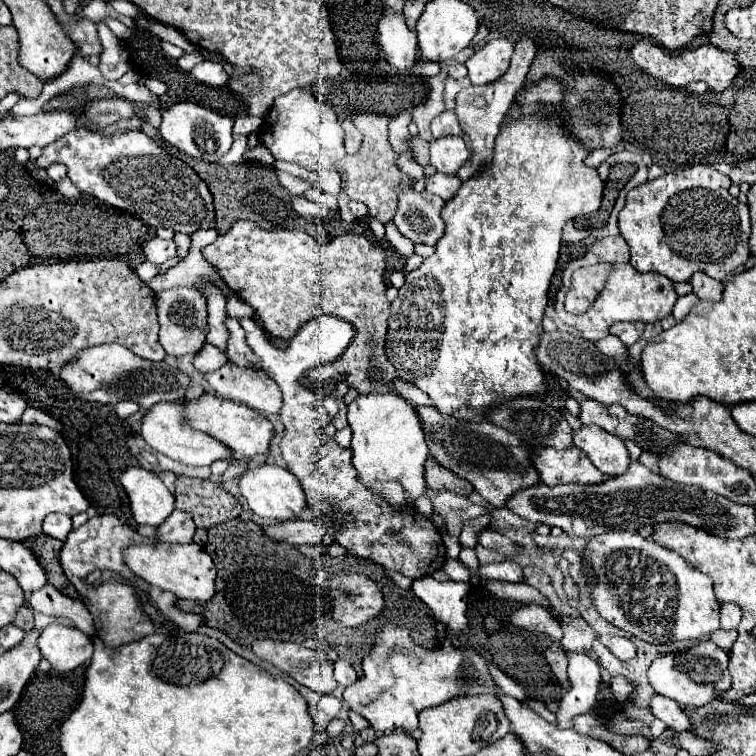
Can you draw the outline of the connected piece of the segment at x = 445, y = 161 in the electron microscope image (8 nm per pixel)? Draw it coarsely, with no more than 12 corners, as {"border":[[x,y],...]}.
{"border":[[463,136],[431,142],[437,172],[457,174],[469,160]]}

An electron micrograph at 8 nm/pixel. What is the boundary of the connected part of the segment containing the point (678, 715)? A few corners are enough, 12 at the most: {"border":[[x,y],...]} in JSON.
{"border":[[655,694],[649,708],[669,728],[687,730],[689,718],[677,702]]}

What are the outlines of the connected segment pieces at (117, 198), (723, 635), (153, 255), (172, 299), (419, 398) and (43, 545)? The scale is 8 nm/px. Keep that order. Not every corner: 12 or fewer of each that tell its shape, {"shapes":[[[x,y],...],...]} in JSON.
{"shapes":[[[73,130],[35,170],[151,228],[213,226],[207,184],[143,132]],[[715,630],[711,640],[725,652],[737,640],[737,630]],[[151,238],[143,254],[161,266],[175,256],[173,240]],[[195,288],[157,296],[159,342],[169,356],[201,350],[207,300]],[[403,380],[393,382],[395,394],[417,404],[429,404],[427,394]],[[45,534],[25,542],[61,594],[79,598],[59,566],[61,542]]]}

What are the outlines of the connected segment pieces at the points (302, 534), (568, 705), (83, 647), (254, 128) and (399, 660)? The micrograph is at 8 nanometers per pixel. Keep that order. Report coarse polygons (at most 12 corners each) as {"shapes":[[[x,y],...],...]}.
{"shapes":[[[311,520],[263,526],[265,534],[293,546],[319,544],[325,528]],[[569,654],[569,692],[559,702],[557,726],[587,714],[601,686],[599,664]],[[47,626],[37,646],[55,672],[73,672],[93,656],[91,638]],[[241,116],[235,120],[233,134],[257,134],[263,118]],[[383,626],[343,700],[375,732],[497,696],[479,654]]]}

